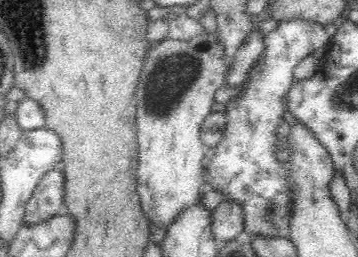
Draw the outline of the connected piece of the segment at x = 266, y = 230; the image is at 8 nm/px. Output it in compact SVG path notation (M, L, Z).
M291 19L280 22L278 27L267 35L267 49L265 57L259 59L260 68L253 69L251 83L247 85L245 93L241 93L241 99L231 100L226 104L227 127L224 131L223 141L214 148L211 163L206 169L204 183L211 189L219 189L225 194L225 198L237 198L243 204L243 222L245 222L243 236L259 232L259 234L273 234L273 236L287 236L289 231L288 214L288 183L284 165L277 160L275 155L277 146L281 149L281 140L277 136L277 127L283 117L283 95L287 93L293 84L293 69L299 61L303 61L307 55L311 55L315 49L331 40L324 27L309 19Z

